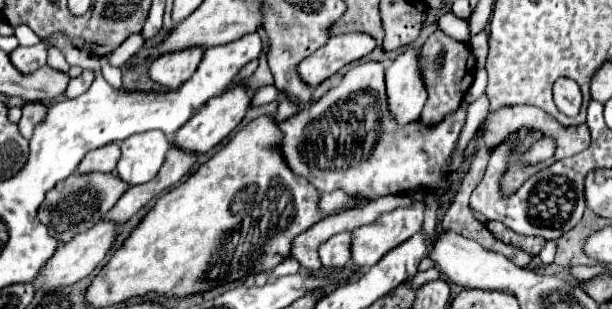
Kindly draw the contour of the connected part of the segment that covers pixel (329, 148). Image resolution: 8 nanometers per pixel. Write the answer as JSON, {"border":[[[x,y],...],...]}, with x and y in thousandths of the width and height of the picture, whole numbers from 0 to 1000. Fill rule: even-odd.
{"border":[[[598,201],[572,220],[552,265],[552,278],[539,285],[529,317],[503,337],[493,362],[458,401],[458,421],[464,427],[461,492],[477,557],[503,576],[520,608],[520,621],[542,621],[549,608],[562,608],[569,628],[595,628],[605,647],[614,647],[631,628],[660,628],[663,615],[686,615],[690,602],[725,608],[732,595],[732,563],[722,557],[722,537],[735,531],[758,401],[761,337],[755,337],[745,362],[732,369],[722,395],[706,408],[693,408],[686,388],[676,388],[670,401],[650,401],[641,362],[634,356],[627,207]],[[598,291],[614,298],[611,343],[618,356],[618,401],[611,408],[611,421],[618,434],[618,460],[611,453],[611,427],[601,427],[598,447],[592,447],[592,427],[559,427],[549,401],[549,388],[559,382],[549,369],[549,337],[556,324],[572,324],[585,298]]]}

